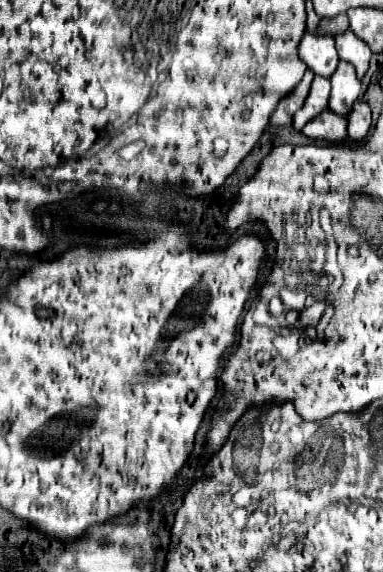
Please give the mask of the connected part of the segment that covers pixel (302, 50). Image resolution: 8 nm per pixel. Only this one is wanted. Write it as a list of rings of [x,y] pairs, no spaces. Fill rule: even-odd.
[[[305,33],[299,43],[299,57],[307,63],[307,67],[321,77],[331,77],[337,69],[339,57],[335,49],[333,37],[321,37]]]

